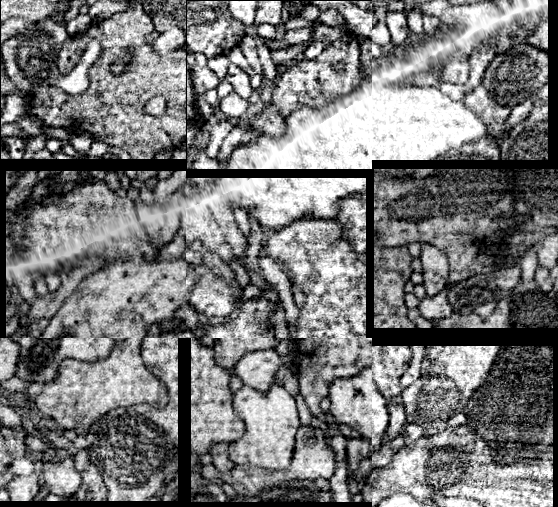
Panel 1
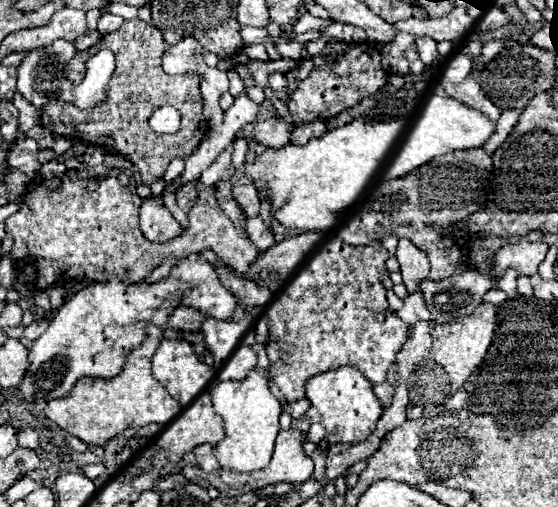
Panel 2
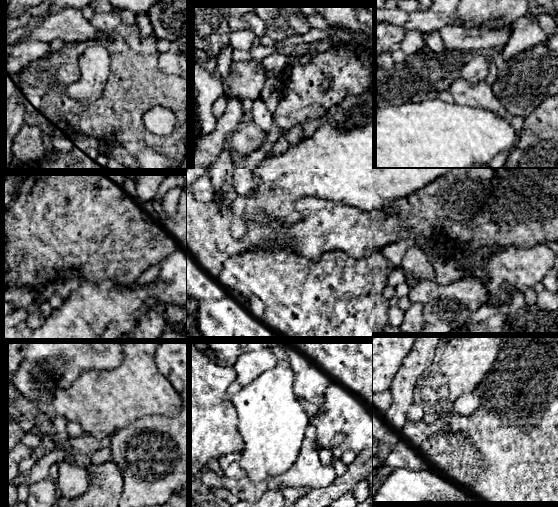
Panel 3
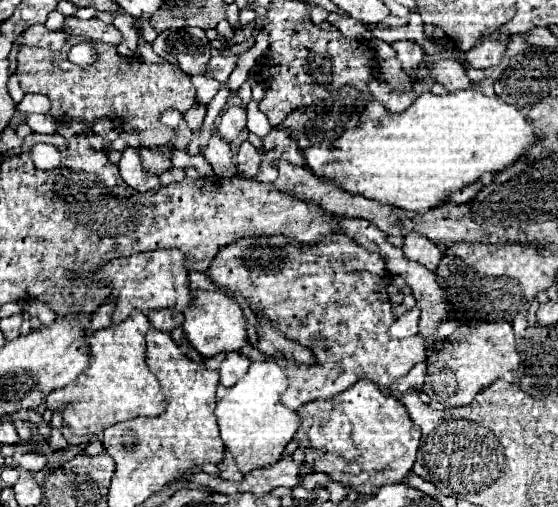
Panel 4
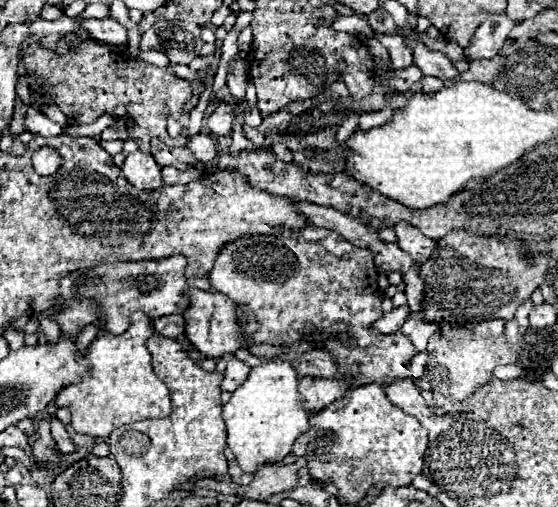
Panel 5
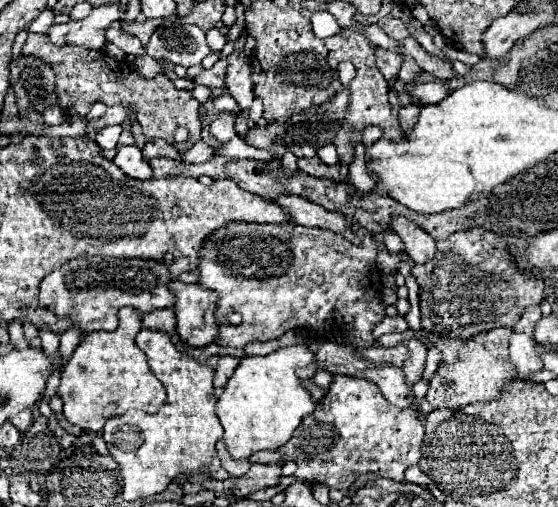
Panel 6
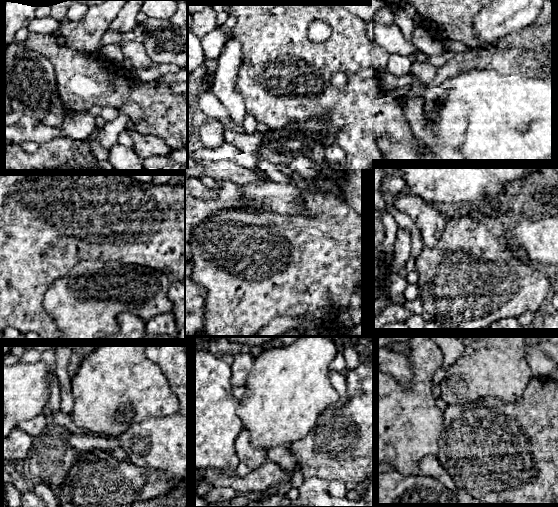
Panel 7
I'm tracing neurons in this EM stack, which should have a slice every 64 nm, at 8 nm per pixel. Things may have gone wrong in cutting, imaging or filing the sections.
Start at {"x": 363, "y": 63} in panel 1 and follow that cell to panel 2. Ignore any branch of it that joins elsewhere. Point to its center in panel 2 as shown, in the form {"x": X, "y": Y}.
{"x": 394, "y": 61}

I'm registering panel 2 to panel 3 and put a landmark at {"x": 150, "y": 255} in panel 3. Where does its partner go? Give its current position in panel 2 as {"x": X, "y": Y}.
{"x": 147, "y": 264}

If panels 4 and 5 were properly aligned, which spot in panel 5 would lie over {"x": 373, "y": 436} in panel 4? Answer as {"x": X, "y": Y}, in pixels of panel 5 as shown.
{"x": 379, "y": 441}

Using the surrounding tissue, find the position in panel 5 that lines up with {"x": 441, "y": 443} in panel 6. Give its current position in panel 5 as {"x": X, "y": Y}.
{"x": 447, "y": 448}

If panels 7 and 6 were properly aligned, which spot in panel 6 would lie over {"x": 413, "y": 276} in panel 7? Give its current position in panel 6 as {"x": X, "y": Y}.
{"x": 403, "y": 288}

